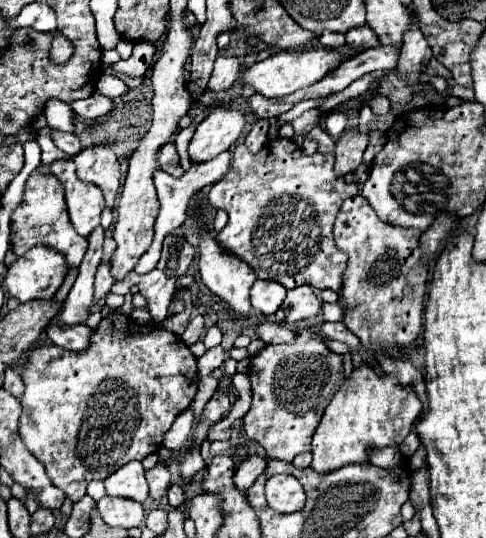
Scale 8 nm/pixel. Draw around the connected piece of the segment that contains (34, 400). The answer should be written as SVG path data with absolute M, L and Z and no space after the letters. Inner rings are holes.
M111 312L107 314L99 324L97 328L91 330L91 340L89 340L89 346L83 350L83 352L69 352L69 350L63 350L55 344L43 344L43 346L35 346L25 364L23 364L23 372L21 372L21 378L25 382L25 394L21 396L21 406L23 406L23 414L19 418L19 434L21 434L21 440L23 444L29 448L29 452L45 466L45 472L51 480L53 486L61 488L65 492L65 496L69 496L73 502L81 500L85 496L85 488L89 484L89 478L91 480L105 480L107 476L111 476L117 468L125 466L127 462L131 460L143 460L145 456L153 454L159 450L159 444L165 436L165 432L169 430L169 426L173 424L173 420L189 408L189 404L193 402L195 398L195 392L197 392L197 380L199 380L199 374L197 374L197 360L195 356L191 354L191 350L187 348L187 344L175 336L173 332L167 332L163 326L155 326L155 324L137 324L135 320L131 320L131 316L125 316L125 314L119 314L119 312Z

